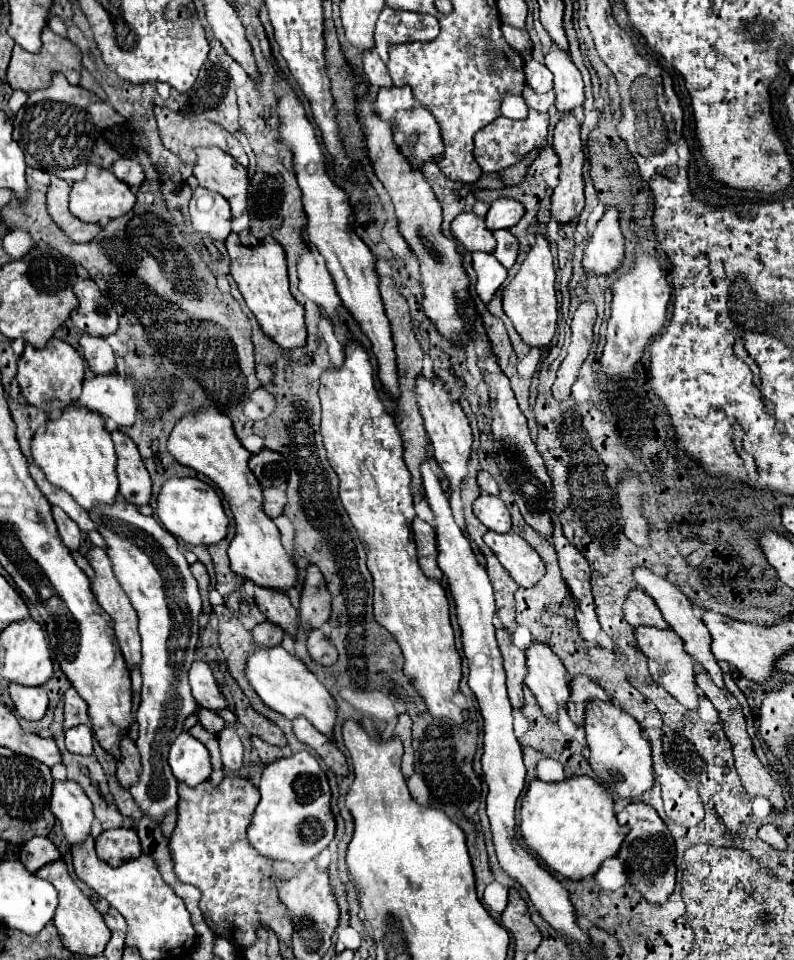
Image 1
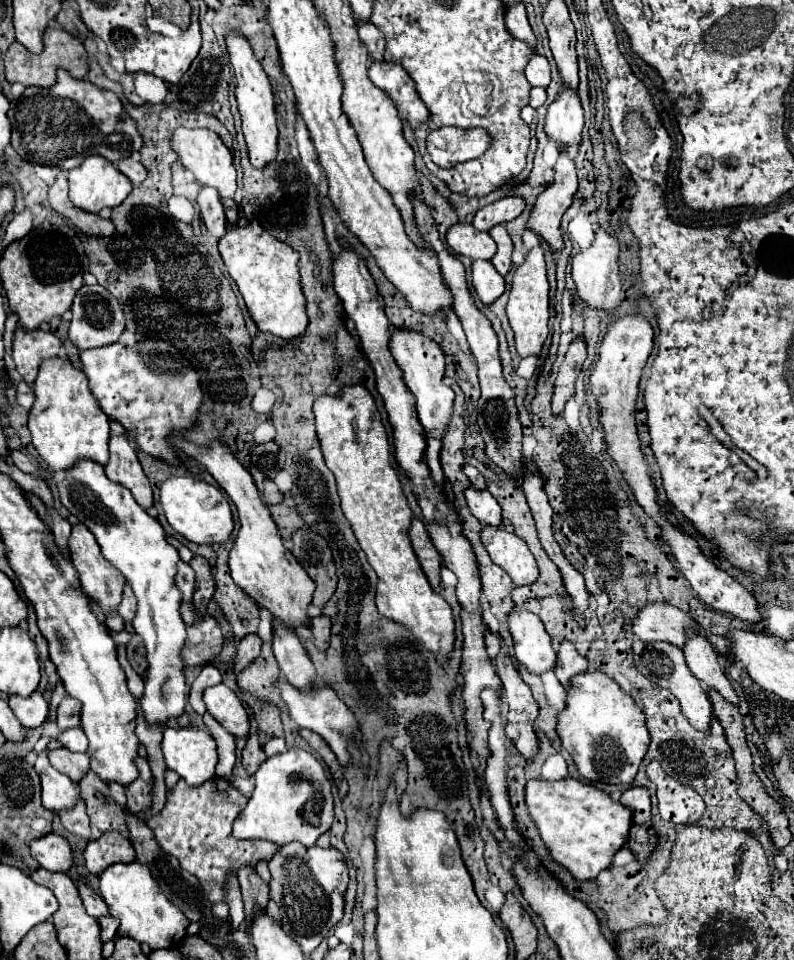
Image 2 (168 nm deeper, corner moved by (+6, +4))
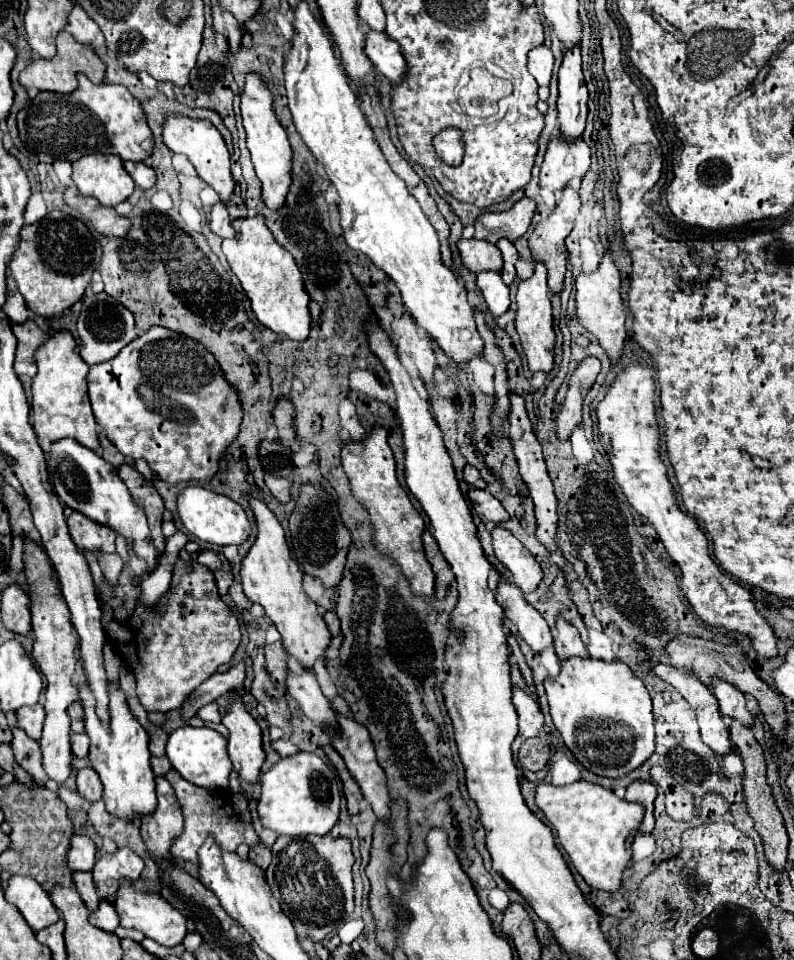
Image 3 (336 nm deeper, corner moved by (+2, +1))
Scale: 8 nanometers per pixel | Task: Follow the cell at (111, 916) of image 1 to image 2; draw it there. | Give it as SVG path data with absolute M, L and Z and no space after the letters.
M78 883L78 891L80 891L82 903L84 903L88 915L92 915L92 917L96 917L96 919L102 917L102 915L108 915L106 903L102 901L102 897L100 897L92 887L88 887L86 883Z

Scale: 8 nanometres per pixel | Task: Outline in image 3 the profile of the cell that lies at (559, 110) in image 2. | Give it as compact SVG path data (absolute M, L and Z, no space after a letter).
M558 134L550 138L544 164L540 170L540 184L552 188L554 192L562 190L576 178L582 178L590 168L590 150L582 140L578 144L562 144Z

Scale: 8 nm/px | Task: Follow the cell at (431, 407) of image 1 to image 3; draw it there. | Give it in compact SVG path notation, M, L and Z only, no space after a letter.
M392 294L388 298L388 308L394 314L392 320L392 338L396 342L396 348L402 354L408 354L418 370L418 378L426 384L432 386L434 382L434 372L438 368L436 352L432 348L432 340L426 330L416 326L412 316L406 312L406 306L402 304L402 298Z

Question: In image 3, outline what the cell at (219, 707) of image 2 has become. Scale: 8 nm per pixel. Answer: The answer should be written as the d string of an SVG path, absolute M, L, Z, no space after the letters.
M230 696L226 714L222 716L222 724L230 732L228 756L232 760L232 766L238 770L238 774L244 780L256 782L260 774L260 766L264 762L262 732L258 722L248 714L240 698Z

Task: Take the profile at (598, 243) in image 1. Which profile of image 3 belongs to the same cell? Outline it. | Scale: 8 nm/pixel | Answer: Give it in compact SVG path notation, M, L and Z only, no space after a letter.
M610 252L604 254L602 262L594 272L580 272L576 276L576 316L582 322L582 326L600 340L600 346L608 352L610 360L616 362L622 354L626 338L626 310L620 296L620 272L612 262Z

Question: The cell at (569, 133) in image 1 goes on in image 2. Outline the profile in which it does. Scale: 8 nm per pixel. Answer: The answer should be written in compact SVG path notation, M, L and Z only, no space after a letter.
M560 153L554 171L554 181L546 187L544 193L538 195L538 201L530 213L526 227L540 235L556 255L564 249L564 241L560 235L560 219L572 205L572 197L578 191L578 181L574 161L568 153Z

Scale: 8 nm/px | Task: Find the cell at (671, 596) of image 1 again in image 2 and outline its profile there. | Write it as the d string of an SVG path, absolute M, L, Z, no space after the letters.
M690 633L688 641L684 645L684 655L686 655L686 663L688 663L690 671L704 683L706 689L718 691L726 701L730 701L734 705L738 703L734 687L732 687L730 679L726 677L724 669L720 667L718 653L710 641L706 641L700 635Z

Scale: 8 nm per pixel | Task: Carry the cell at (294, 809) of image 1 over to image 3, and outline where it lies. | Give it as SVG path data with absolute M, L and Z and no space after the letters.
M298 752L282 758L268 772L260 776L262 792L258 802L258 816L264 828L280 836L308 836L328 834L338 822L340 790L334 768L312 752Z

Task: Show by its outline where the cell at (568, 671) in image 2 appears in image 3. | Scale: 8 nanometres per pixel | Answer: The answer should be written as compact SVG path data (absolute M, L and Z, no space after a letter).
M560 616L554 632L554 650L560 660L566 660L566 656L590 656L586 646L580 640L578 630Z

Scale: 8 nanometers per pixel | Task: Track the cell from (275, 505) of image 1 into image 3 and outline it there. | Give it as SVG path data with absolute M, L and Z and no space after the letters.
M268 476L268 478L266 478L266 486L268 486L268 490L272 492L272 496L274 496L278 502L288 502L288 500L290 500L290 482L288 482L286 478Z

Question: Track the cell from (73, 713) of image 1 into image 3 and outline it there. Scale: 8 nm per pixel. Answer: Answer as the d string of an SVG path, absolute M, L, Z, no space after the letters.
M74 702L68 708L68 716L72 720L72 732L84 732L84 708L80 702Z

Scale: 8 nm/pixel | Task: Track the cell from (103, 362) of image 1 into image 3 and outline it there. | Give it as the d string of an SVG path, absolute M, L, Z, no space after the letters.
M160 326L150 328L146 334L130 342L112 360L94 364L88 372L88 394L96 422L110 442L134 460L144 458L152 472L170 484L190 480L208 482L218 470L218 458L238 436L238 426L242 422L238 394L222 378L216 358L194 340Z

